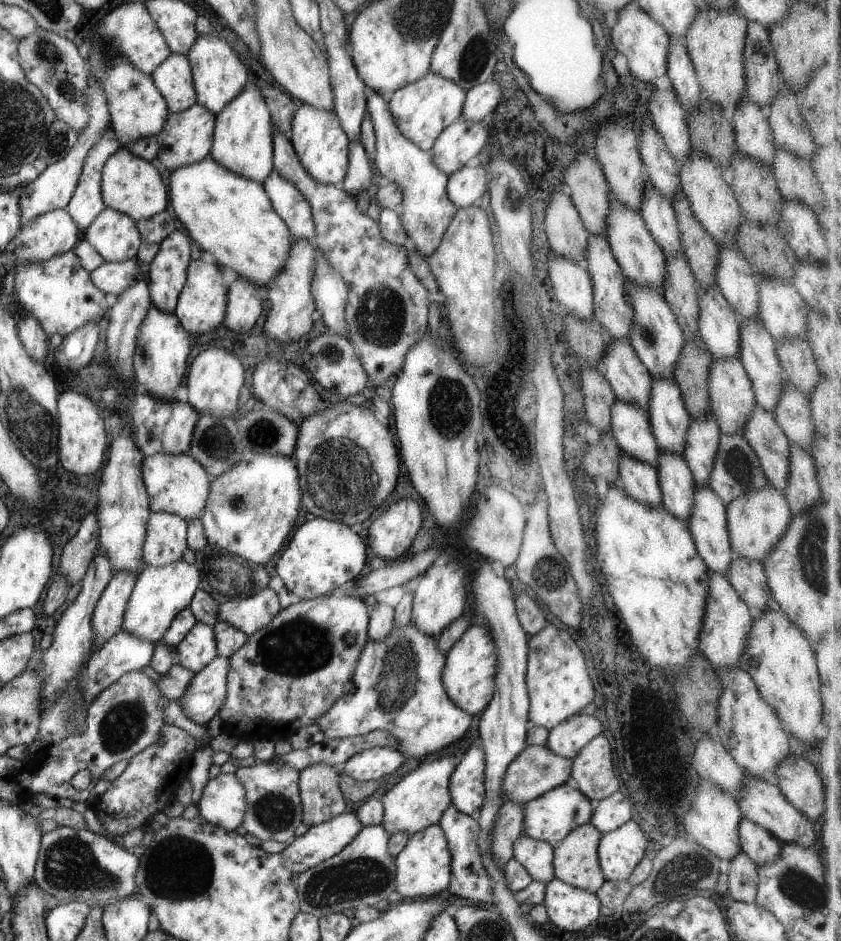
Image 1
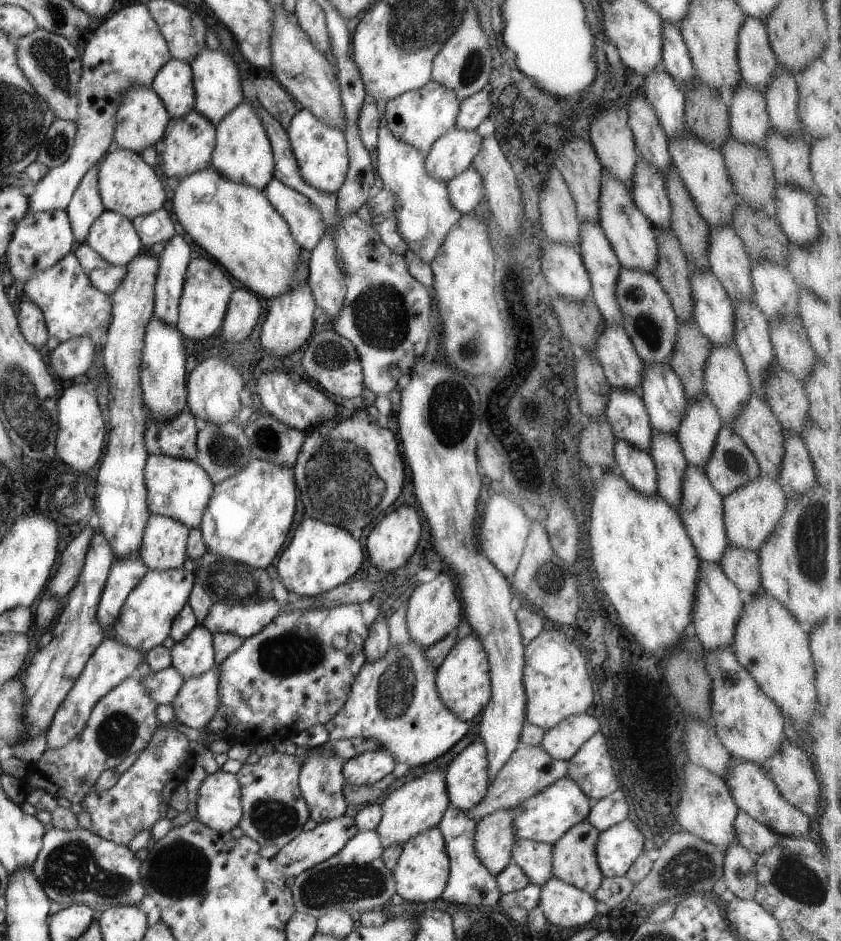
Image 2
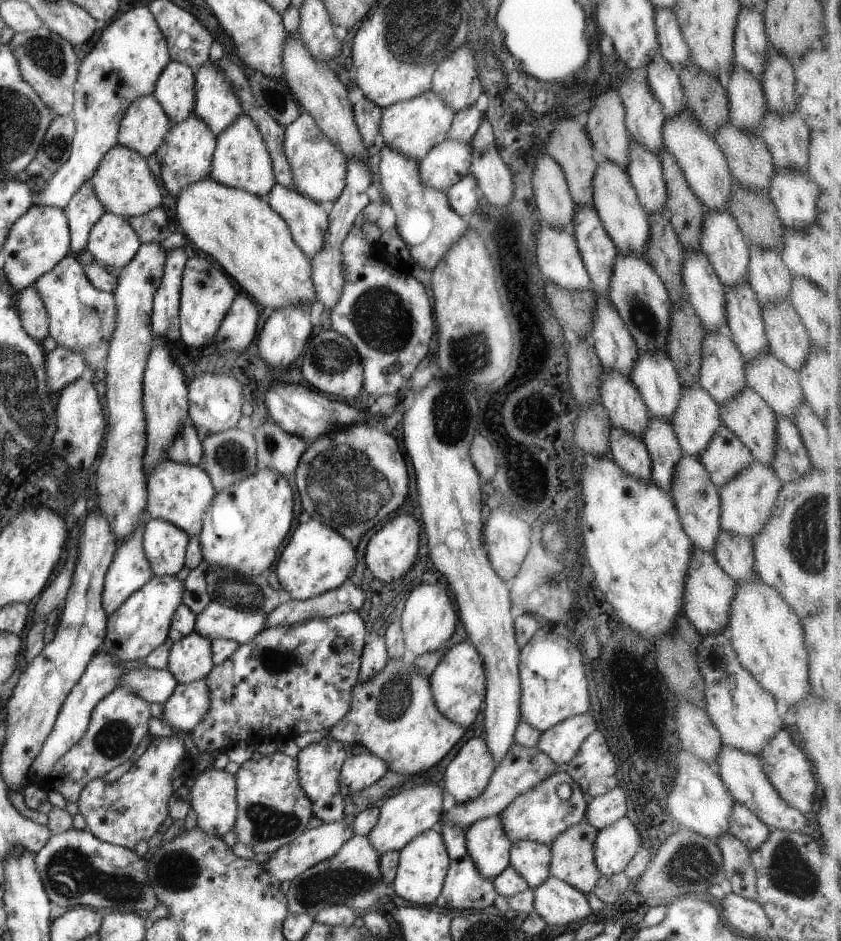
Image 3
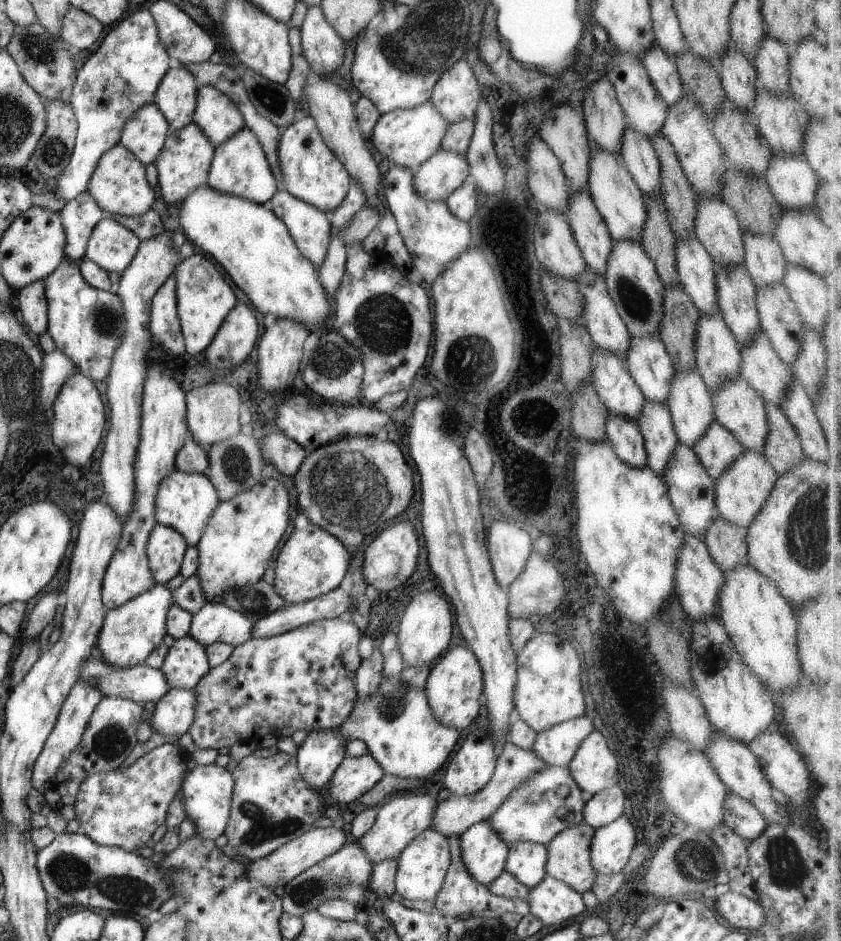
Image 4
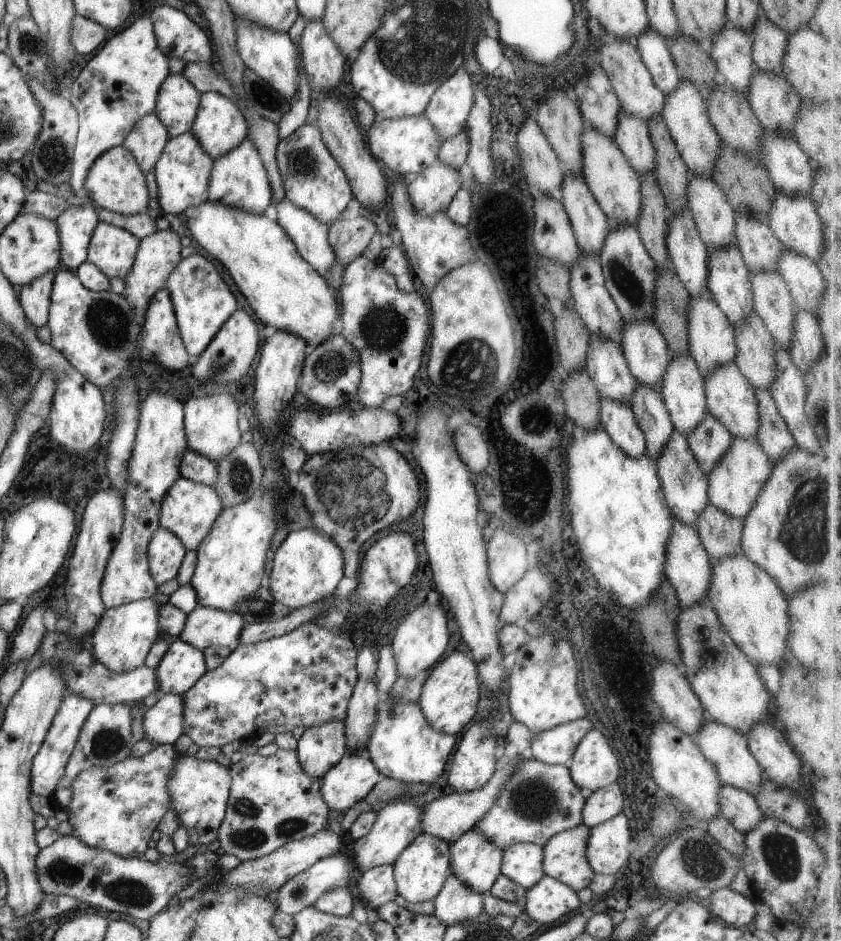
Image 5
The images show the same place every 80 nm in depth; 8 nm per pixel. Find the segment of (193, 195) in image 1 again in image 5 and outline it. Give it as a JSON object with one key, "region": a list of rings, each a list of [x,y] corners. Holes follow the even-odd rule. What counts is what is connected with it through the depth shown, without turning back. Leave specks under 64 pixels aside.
{"region":[[[204,199],[203,202],[191,206],[195,209],[193,218],[187,218],[186,226],[195,243],[209,256],[217,260],[229,273],[237,289],[251,307],[255,316],[270,330],[287,330],[295,334],[308,345],[321,344],[329,336],[336,334],[334,324],[339,318],[338,302],[335,302],[333,289],[323,276],[317,274],[313,266],[299,257],[293,242],[289,240],[285,230],[279,226],[271,213],[251,214],[241,210],[239,206],[227,206],[223,202]]]}

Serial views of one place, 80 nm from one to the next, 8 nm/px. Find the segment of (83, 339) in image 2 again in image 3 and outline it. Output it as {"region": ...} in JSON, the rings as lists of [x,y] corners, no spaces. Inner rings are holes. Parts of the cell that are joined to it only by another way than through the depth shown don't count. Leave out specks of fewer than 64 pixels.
{"region":[[[58,346],[45,354],[47,392],[58,394],[68,383],[83,377],[87,364],[81,352]]]}

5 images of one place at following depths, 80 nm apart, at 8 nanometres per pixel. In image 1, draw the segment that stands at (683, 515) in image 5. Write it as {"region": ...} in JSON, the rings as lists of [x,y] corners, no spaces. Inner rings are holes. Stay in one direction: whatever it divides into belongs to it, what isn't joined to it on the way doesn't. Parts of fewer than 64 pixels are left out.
{"region":[[[695,484],[692,494],[691,510],[686,521],[696,551],[705,563],[707,570],[726,576],[727,565],[733,559],[726,529],[726,506],[707,485]]]}

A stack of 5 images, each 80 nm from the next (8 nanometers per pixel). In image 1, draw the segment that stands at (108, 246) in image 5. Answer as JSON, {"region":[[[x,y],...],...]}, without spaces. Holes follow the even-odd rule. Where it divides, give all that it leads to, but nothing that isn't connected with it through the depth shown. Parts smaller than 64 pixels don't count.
{"region":[[[107,207],[95,216],[82,237],[104,261],[113,263],[135,257],[142,242],[135,221],[125,213]]]}

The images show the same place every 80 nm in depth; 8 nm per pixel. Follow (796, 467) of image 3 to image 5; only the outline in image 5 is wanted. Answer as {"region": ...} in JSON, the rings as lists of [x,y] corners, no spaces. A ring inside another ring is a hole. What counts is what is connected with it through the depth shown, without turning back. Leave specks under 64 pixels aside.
{"region":[[[755,389],[757,400],[757,414],[759,414],[759,430],[755,440],[768,460],[775,464],[779,462],[791,447],[795,447],[795,440],[789,434],[787,424],[783,422],[781,414],[777,412],[771,394],[766,390]]]}

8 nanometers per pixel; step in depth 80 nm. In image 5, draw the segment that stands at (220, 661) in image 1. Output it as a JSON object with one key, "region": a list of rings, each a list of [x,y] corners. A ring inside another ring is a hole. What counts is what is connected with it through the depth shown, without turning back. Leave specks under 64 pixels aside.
{"region":[[[181,694],[158,695],[157,702],[143,712],[140,738],[155,745],[174,745],[183,732],[183,710]]]}

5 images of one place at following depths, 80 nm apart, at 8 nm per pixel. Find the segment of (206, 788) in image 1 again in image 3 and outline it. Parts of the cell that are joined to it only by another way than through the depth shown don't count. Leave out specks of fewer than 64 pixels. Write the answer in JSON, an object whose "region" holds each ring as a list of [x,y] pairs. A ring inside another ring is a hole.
{"region":[[[204,770],[189,790],[190,807],[197,815],[197,828],[210,836],[223,837],[237,818],[235,778],[225,770]]]}

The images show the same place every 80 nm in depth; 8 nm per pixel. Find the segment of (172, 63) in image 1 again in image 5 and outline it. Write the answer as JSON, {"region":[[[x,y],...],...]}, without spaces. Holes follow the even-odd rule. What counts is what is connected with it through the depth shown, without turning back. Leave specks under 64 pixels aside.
{"region":[[[169,74],[157,92],[155,116],[163,122],[168,137],[178,136],[192,128],[200,93],[183,78],[183,74]]]}

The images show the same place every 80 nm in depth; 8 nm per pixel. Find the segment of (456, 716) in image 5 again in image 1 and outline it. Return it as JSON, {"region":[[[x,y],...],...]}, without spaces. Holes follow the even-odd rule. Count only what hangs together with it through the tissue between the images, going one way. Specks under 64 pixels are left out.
{"region":[[[482,623],[469,624],[466,631],[444,657],[441,682],[451,702],[454,702],[455,706],[458,706],[470,717],[481,712],[491,700],[494,689],[494,670],[496,669],[494,642],[488,628]]]}

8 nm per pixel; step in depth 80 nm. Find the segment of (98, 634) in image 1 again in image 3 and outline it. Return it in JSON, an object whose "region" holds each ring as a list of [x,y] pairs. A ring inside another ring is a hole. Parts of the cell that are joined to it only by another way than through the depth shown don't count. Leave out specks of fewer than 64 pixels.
{"region":[[[143,520],[127,540],[119,542],[115,550],[111,564],[103,582],[103,593],[101,594],[101,610],[105,618],[113,614],[117,608],[135,590],[139,590],[152,573],[142,550]]]}

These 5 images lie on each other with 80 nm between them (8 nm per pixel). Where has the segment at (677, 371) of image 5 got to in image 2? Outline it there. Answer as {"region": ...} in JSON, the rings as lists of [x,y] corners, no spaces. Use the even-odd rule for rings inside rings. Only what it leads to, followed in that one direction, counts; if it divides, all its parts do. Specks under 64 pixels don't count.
{"region":[[[703,396],[697,402],[687,404],[685,416],[681,418],[674,438],[677,440],[686,464],[695,466],[699,472],[711,456],[715,438],[722,428],[715,406]]]}

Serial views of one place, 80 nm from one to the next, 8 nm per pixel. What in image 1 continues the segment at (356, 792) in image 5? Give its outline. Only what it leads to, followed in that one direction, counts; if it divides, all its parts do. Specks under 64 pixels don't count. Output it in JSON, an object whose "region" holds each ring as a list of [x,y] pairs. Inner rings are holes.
{"region":[[[373,747],[355,753],[340,767],[340,772],[355,780],[379,780],[395,771],[404,762],[401,751],[387,747]]]}

